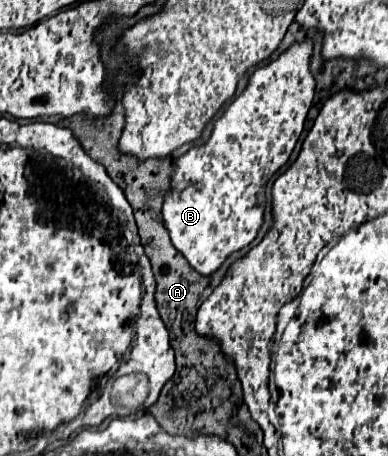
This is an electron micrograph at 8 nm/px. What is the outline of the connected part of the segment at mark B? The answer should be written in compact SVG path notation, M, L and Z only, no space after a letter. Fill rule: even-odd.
M295 42L291 48L279 54L277 60L257 68L245 90L229 104L223 116L215 122L209 140L201 146L193 146L189 152L175 160L175 170L171 176L169 192L165 192L163 202L163 226L169 232L171 244L185 256L193 270L203 276L211 276L233 252L251 244L263 226L263 214L267 204L267 182L271 176L289 160L301 132L305 126L307 112L315 94L315 78L311 74L313 42ZM257 128L281 128L275 136L263 136Z

